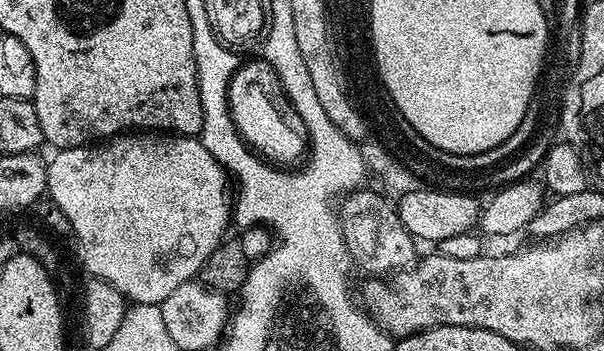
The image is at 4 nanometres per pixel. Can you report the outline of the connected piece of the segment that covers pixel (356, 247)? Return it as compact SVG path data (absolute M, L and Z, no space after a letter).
M365 191L350 192L340 201L339 219L343 242L349 251L350 261L356 267L358 264L363 271L369 272L365 274L370 277L385 278L408 269L418 259L418 245L415 237L403 226L396 207L380 191Z

